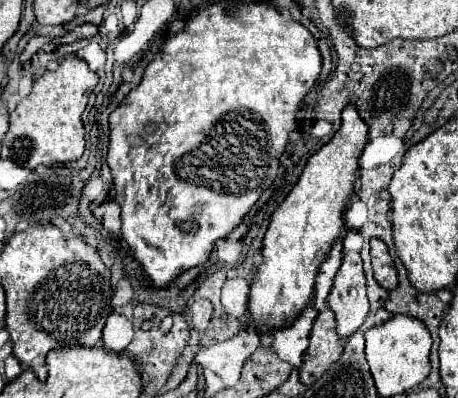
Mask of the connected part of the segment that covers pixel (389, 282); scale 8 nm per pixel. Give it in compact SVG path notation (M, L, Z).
M371 238L371 262L373 262L373 274L375 280L385 288L385 290L395 290L397 288L397 270L393 264L393 258L385 246L383 240Z

